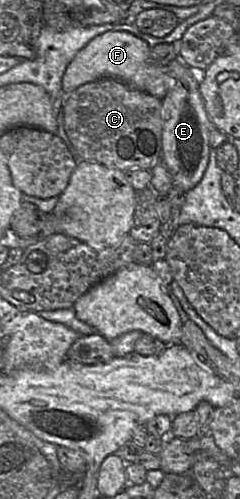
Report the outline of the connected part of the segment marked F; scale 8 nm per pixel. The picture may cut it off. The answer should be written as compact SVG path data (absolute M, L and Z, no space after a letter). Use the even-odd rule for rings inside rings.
M107 31L89 41L68 64L62 78L62 91L67 96L79 86L110 77L127 86L157 97L161 101L172 88L168 66L158 66L151 60L147 42L125 31Z

